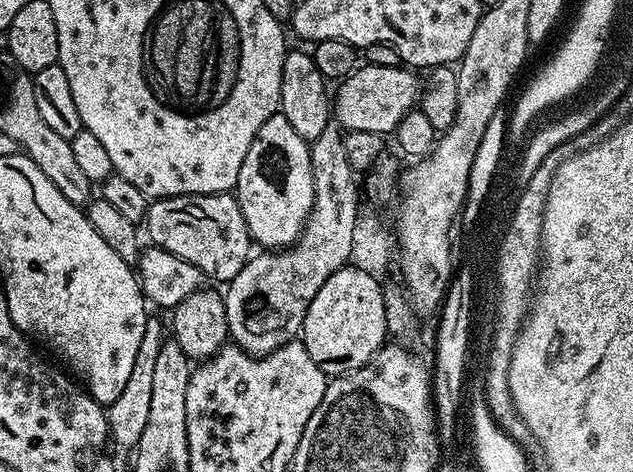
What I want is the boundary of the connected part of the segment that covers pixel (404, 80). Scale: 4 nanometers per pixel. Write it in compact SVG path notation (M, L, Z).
M364 64L353 69L334 90L334 118L345 131L365 130L388 136L418 102L418 78L411 69L400 66Z

